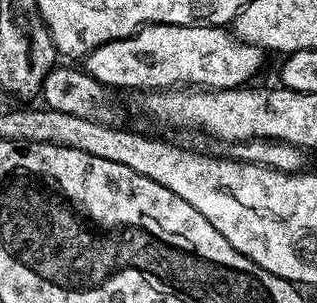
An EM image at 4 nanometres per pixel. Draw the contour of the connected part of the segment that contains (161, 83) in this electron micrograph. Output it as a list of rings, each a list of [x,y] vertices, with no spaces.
[[[151,23],[123,39],[109,39],[85,56],[84,69],[96,81],[111,89],[131,87],[137,93],[171,89],[223,91],[244,87],[262,67],[261,47],[234,36],[225,26],[207,27]]]

